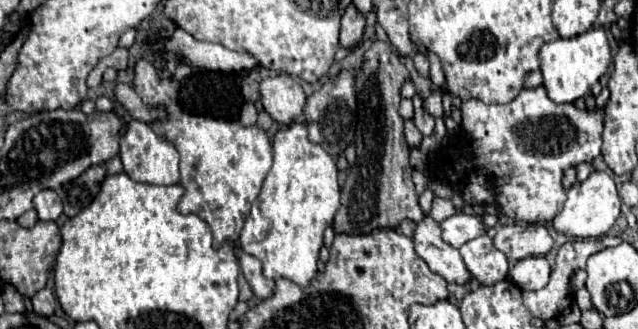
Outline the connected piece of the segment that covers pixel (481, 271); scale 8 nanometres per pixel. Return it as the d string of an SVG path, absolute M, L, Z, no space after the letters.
M483 234L465 242L459 248L469 272L485 286L493 286L507 278L507 256L493 246L493 240Z

